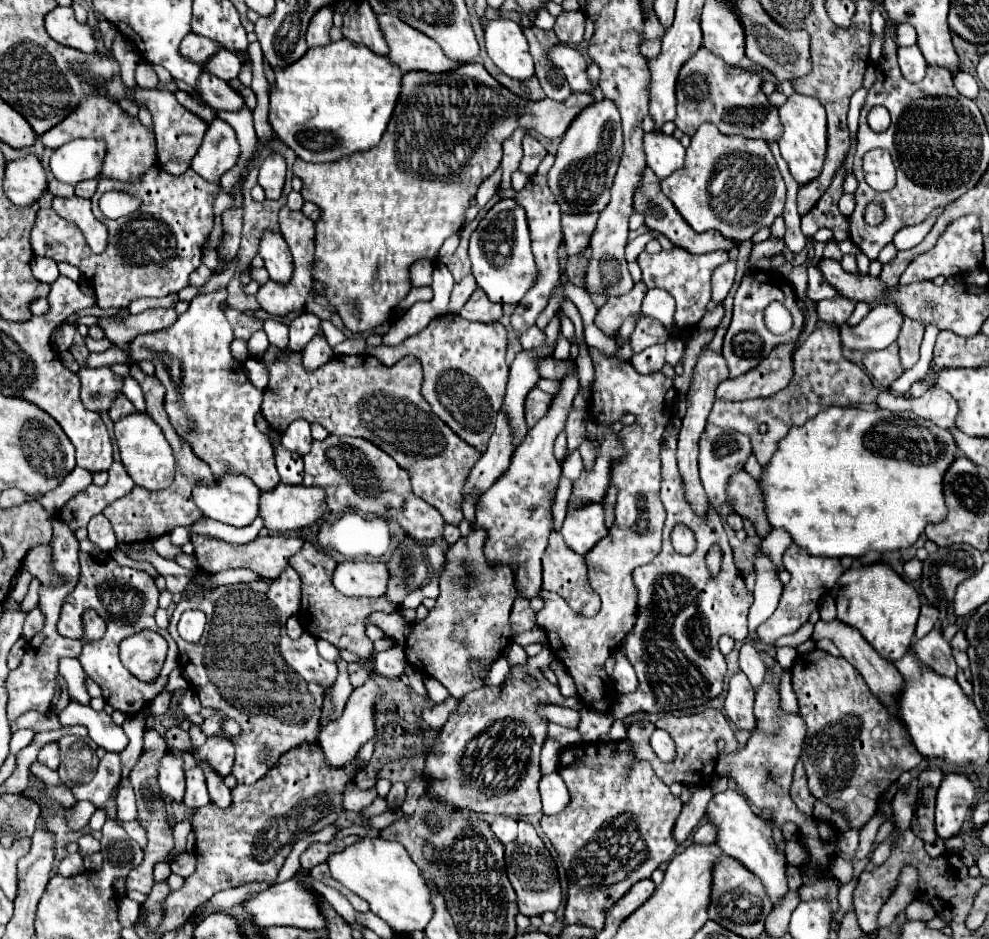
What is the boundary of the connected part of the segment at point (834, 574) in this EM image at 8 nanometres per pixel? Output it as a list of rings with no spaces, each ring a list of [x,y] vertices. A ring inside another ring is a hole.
[[[790,544],[790,550],[784,552],[784,566],[792,574],[792,580],[784,586],[784,592],[782,592],[782,598],[778,602],[776,612],[756,630],[758,638],[766,644],[774,644],[776,638],[780,638],[784,634],[794,634],[808,620],[810,612],[814,608],[818,608],[824,594],[830,588],[834,588],[838,576],[844,572],[840,560],[826,558],[826,556],[812,556],[812,554],[804,552],[802,548],[798,548],[796,544]]]

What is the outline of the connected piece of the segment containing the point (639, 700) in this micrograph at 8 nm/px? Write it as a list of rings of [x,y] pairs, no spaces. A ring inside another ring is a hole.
[[[674,416],[662,434],[662,490],[660,498],[666,508],[664,542],[654,562],[634,570],[634,586],[638,590],[638,618],[634,630],[626,634],[618,652],[626,654],[634,666],[640,686],[634,694],[618,696],[612,706],[614,718],[626,718],[630,714],[658,714],[680,712],[696,708],[716,698],[724,688],[726,662],[718,650],[718,638],[730,634],[736,640],[748,636],[748,608],[752,596],[744,588],[744,580],[736,568],[732,548],[728,544],[726,530],[720,514],[714,506],[708,506],[706,516],[694,514],[684,494],[682,474],[676,462],[676,438],[680,430],[680,418]],[[670,522],[686,522],[696,534],[696,550],[690,556],[676,554],[670,544]],[[712,544],[720,544],[724,552],[722,572],[718,578],[708,576],[704,556]]]

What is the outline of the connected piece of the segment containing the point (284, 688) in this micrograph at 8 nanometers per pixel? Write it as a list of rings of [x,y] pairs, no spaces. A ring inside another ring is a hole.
[[[290,566],[280,574],[274,582],[248,582],[248,584],[228,584],[218,586],[206,592],[202,598],[194,598],[188,602],[178,602],[168,632],[176,640],[180,650],[180,662],[186,670],[190,684],[194,686],[202,706],[218,708],[224,716],[234,718],[242,732],[234,738],[236,744],[236,762],[232,768],[232,776],[238,784],[254,784],[262,778],[272,766],[274,760],[288,752],[292,746],[302,742],[316,742],[318,740],[318,718],[322,708],[324,688],[332,686],[336,680],[336,664],[324,660],[316,650],[316,638],[312,634],[302,634],[298,640],[292,640],[286,634],[286,620],[298,612],[300,608],[300,576]],[[184,610],[202,610],[208,618],[206,630],[198,644],[188,644],[180,638],[176,624]],[[262,746],[272,748],[272,756],[268,762],[258,758]]]

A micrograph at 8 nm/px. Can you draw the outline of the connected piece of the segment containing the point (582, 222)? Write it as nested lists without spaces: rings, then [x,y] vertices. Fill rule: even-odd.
[[[562,214],[562,232],[568,254],[580,254],[588,248],[598,214]]]

